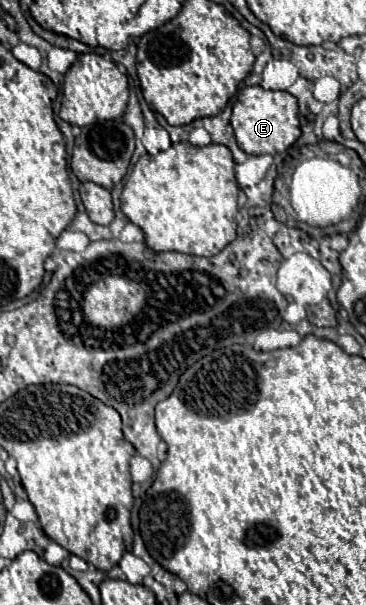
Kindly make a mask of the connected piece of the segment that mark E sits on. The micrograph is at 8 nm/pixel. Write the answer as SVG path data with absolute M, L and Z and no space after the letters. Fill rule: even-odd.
M247 86L239 92L233 104L231 126L237 144L247 154L279 154L285 152L301 136L297 98L281 90L263 90L261 86Z

